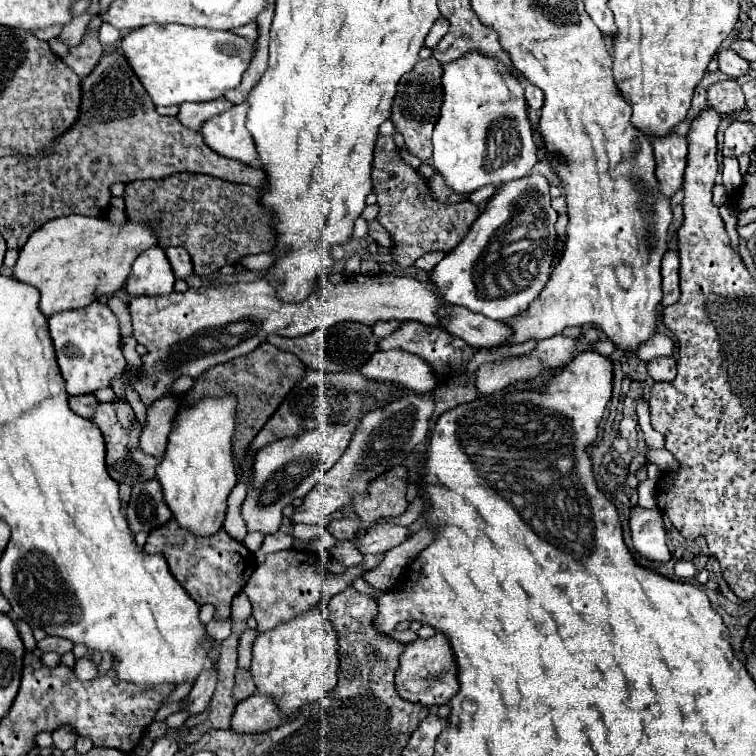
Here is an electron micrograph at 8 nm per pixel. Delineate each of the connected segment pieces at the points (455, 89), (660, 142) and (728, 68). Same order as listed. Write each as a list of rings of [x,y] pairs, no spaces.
[[[478,52],[466,54],[442,68],[444,104],[432,136],[432,164],[448,188],[456,194],[472,194],[482,186],[500,182],[500,178],[514,180],[530,174],[538,162],[538,148],[532,138],[524,88],[518,78],[498,60]]]
[[[672,132],[666,138],[654,138],[652,146],[656,156],[656,178],[660,184],[660,194],[672,198],[682,188],[684,180],[688,154],[686,140]]]
[[[732,48],[720,50],[716,58],[718,58],[718,64],[720,64],[720,72],[724,72],[730,78],[744,76],[750,70],[750,64],[740,54],[736,54]]]

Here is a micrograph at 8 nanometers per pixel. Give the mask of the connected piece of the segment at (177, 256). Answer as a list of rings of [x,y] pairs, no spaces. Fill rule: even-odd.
[[[168,248],[166,250],[166,256],[172,264],[172,270],[176,274],[176,278],[186,278],[192,274],[192,260],[190,260],[190,254],[182,248]]]

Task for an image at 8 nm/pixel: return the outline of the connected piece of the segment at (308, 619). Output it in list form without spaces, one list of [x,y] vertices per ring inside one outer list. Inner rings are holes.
[[[322,604],[312,606],[308,612],[296,616],[294,620],[262,632],[254,640],[252,674],[256,688],[262,694],[270,694],[286,718],[294,716],[302,704],[324,698],[336,686],[336,670],[336,628],[328,620],[328,612],[324,612]]]

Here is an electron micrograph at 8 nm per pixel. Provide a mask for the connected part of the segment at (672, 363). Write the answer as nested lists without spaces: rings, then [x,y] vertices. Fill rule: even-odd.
[[[672,356],[650,360],[648,362],[648,374],[658,382],[674,380],[676,378],[676,360]]]

